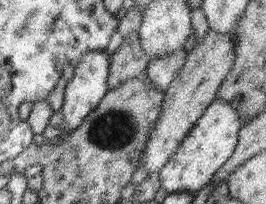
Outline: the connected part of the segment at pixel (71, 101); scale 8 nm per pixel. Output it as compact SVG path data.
M87 51L81 60L74 66L74 75L68 80L64 92L63 105L60 113L63 118L63 131L73 132L83 124L87 115L91 114L101 99L108 93L108 76L110 59L106 51Z

